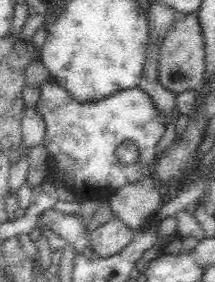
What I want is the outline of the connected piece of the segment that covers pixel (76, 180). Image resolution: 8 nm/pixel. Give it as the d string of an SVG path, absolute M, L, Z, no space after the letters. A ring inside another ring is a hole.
M54 78L40 87L40 100L36 110L45 119L46 131L43 145L48 151L47 174L52 182L64 186L76 193L79 200L98 200L107 197L116 189L133 184L144 178L147 166L154 160L157 144L166 131L165 115L159 112L152 98L142 88L130 88L116 92L113 96L98 102L74 101ZM122 142L133 142L138 149L137 159L130 164L120 162L116 157L116 148Z

